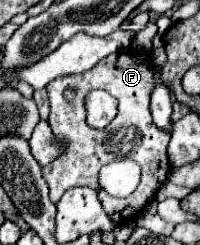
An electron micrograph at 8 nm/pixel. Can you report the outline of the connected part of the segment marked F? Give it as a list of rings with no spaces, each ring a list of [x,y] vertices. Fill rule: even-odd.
[[[127,47],[123,51],[111,53],[107,59],[99,61],[87,73],[69,75],[67,79],[57,79],[55,83],[47,85],[49,101],[51,101],[51,115],[47,123],[55,131],[55,135],[59,135],[59,139],[67,139],[65,155],[55,159],[47,167],[43,167],[43,177],[51,189],[53,203],[57,203],[61,195],[75,185],[99,189],[99,181],[97,181],[99,167],[109,161],[121,159],[121,157],[135,159],[143,167],[143,173],[141,173],[139,187],[133,191],[133,195],[125,199],[115,199],[115,197],[109,197],[105,191],[99,191],[99,201],[103,203],[103,209],[111,215],[111,219],[117,225],[125,223],[131,217],[135,219],[135,215],[143,209],[143,205],[147,205],[155,197],[155,193],[167,181],[167,173],[171,169],[169,159],[167,159],[167,143],[171,137],[169,133],[163,135],[163,131],[155,127],[151,119],[151,111],[149,111],[151,91],[155,89],[157,79],[161,79],[159,71],[161,67],[151,61],[151,51],[137,51],[135,47]],[[65,89],[73,89],[75,97],[67,101],[63,95]],[[91,89],[103,89],[119,101],[117,117],[103,131],[91,129],[83,119],[85,117],[83,99]]]

